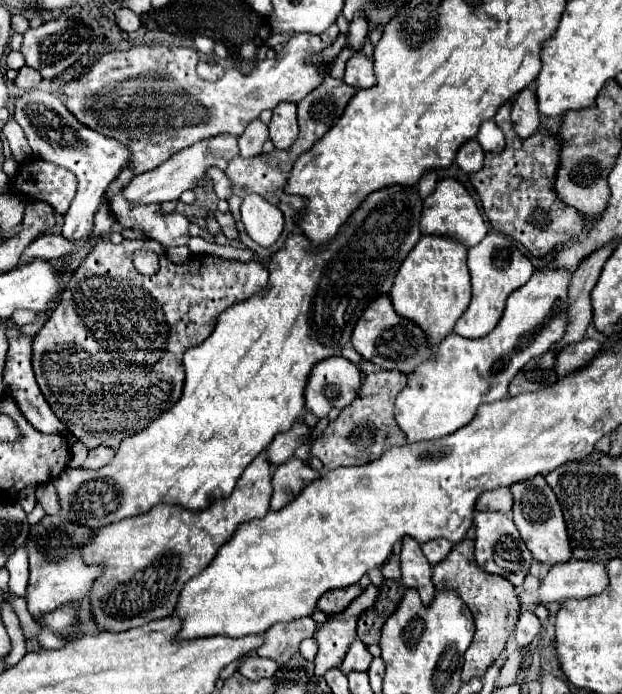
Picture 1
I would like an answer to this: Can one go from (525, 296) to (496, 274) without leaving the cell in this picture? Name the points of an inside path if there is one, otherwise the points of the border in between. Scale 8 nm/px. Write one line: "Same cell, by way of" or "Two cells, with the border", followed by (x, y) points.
Two cells, with the border (454, 333), (470, 339), (487, 336), (491, 330), (495, 329), (499, 320), (501, 320), (507, 298), (515, 290), (527, 284), (536, 269)

